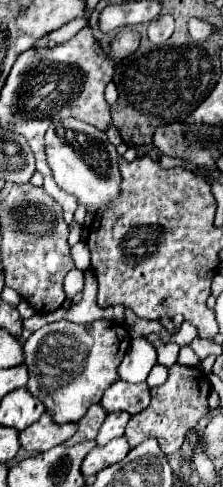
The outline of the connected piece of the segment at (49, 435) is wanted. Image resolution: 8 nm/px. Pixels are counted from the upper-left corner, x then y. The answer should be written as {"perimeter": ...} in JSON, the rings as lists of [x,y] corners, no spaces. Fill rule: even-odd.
{"perimeter":[[[44,412],[32,426],[20,432],[20,446],[28,452],[44,452],[58,444],[64,444],[76,432],[76,424],[56,426],[48,412]]]}

